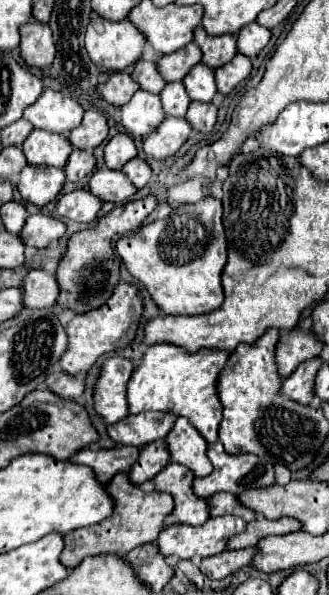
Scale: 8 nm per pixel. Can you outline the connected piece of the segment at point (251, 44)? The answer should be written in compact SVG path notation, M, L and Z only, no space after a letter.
M256 22L244 26L238 34L238 52L246 54L248 58L256 58L258 52L268 44L272 32Z

